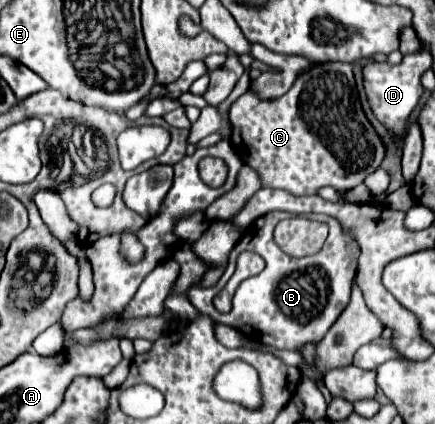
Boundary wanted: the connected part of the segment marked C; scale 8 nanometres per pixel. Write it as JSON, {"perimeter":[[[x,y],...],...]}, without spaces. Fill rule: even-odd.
{"perimeter":[[[326,62],[312,68],[312,72],[296,78],[294,86],[284,96],[272,102],[258,100],[252,92],[242,94],[230,106],[230,122],[230,142],[234,150],[238,148],[242,162],[258,172],[262,178],[262,188],[280,188],[294,196],[316,196],[324,186],[332,186],[342,192],[352,190],[362,184],[368,174],[378,170],[386,156],[386,146],[360,104],[352,64],[346,62]]]}

